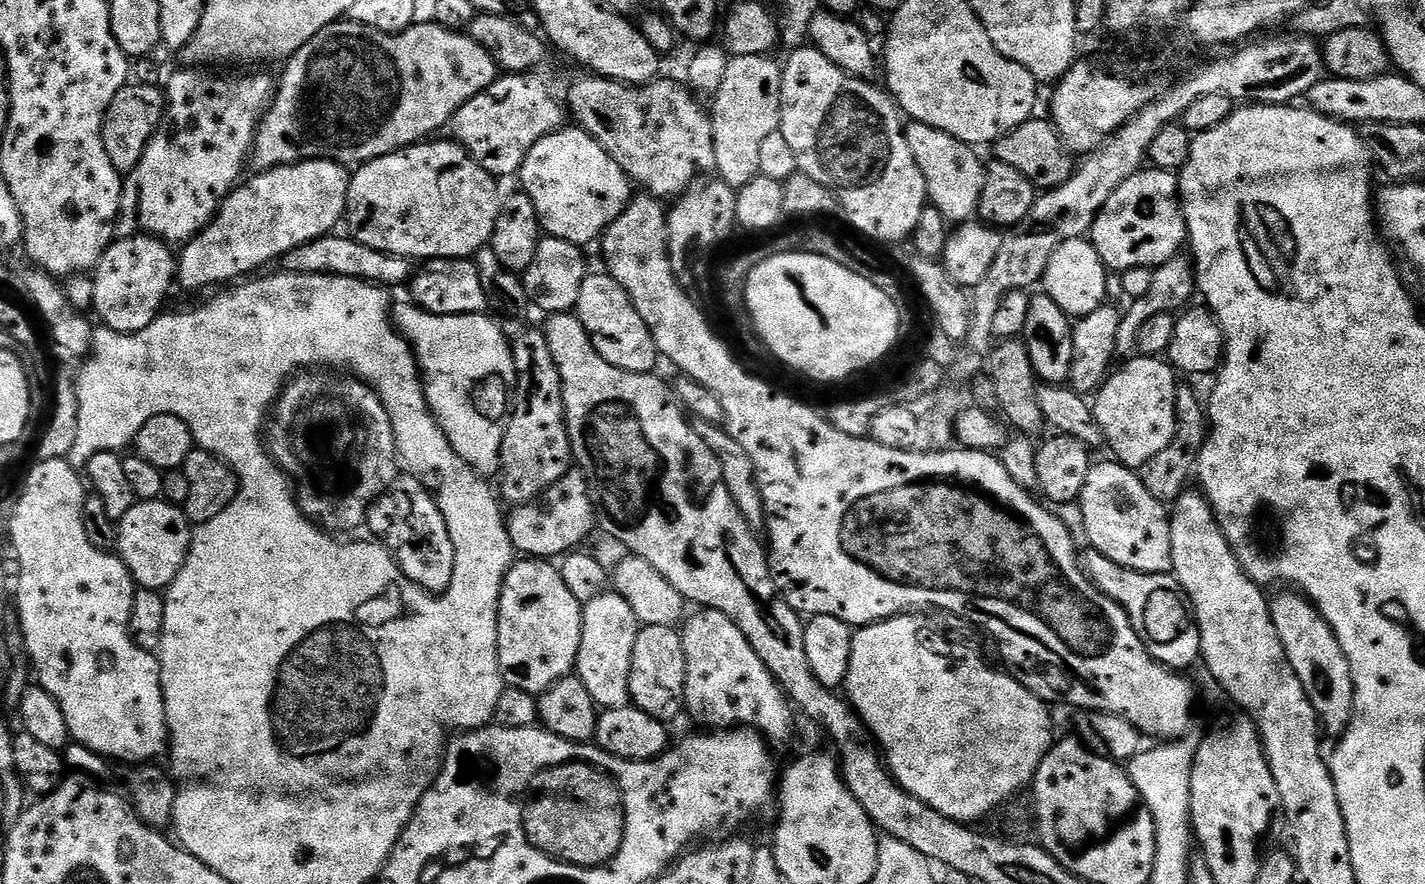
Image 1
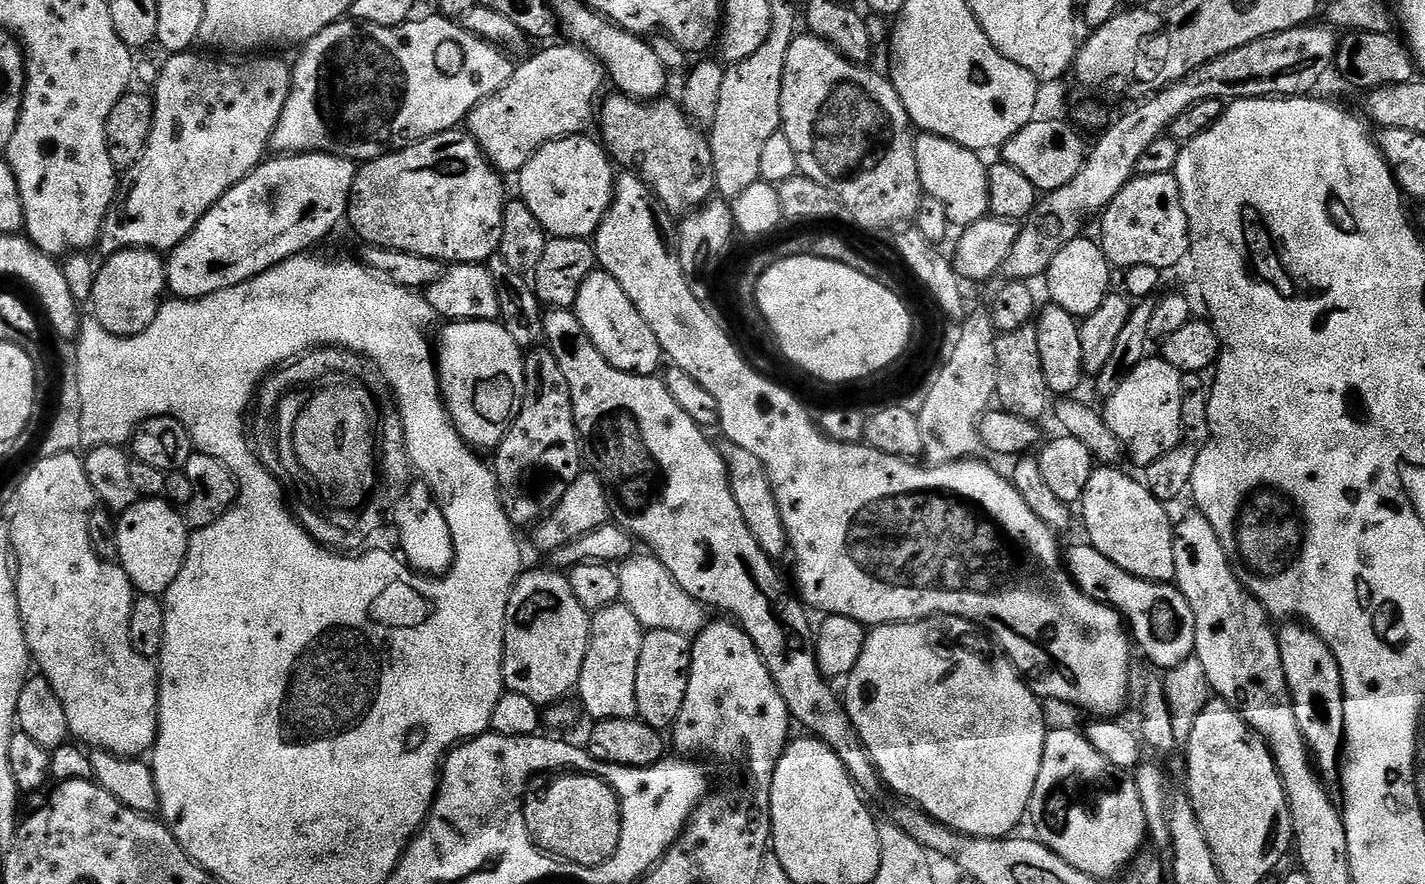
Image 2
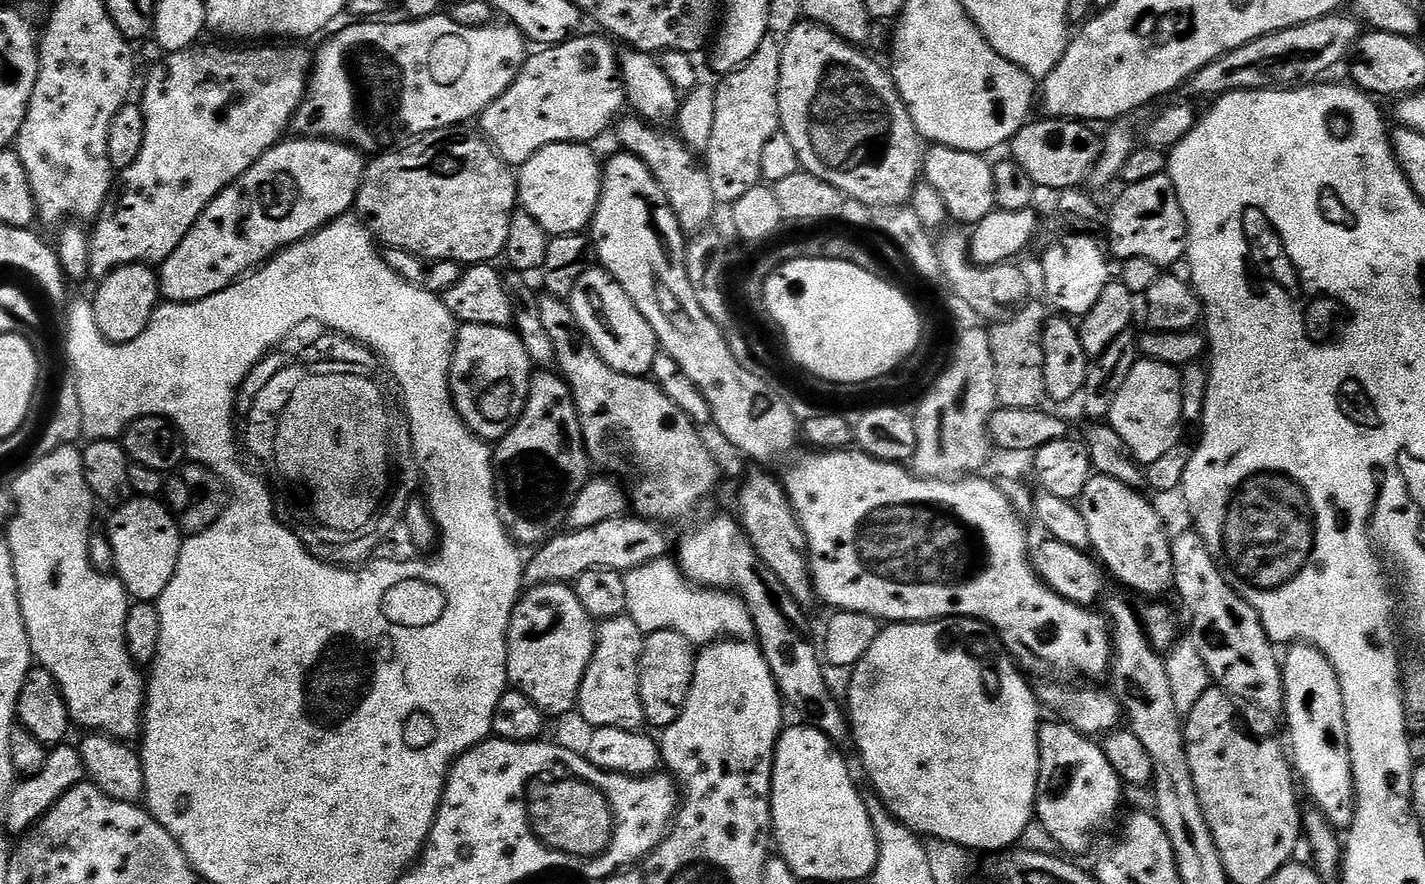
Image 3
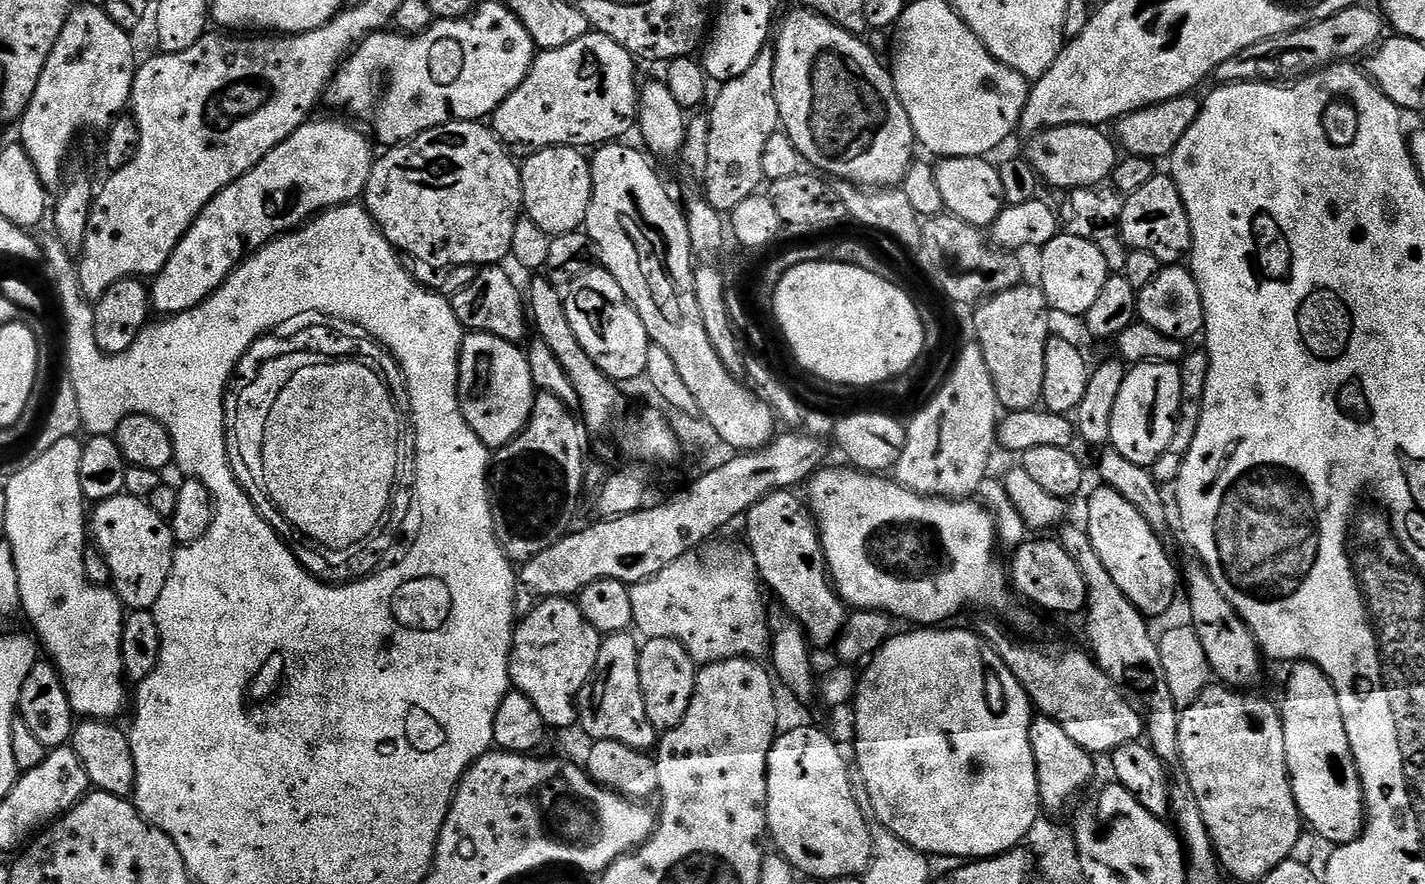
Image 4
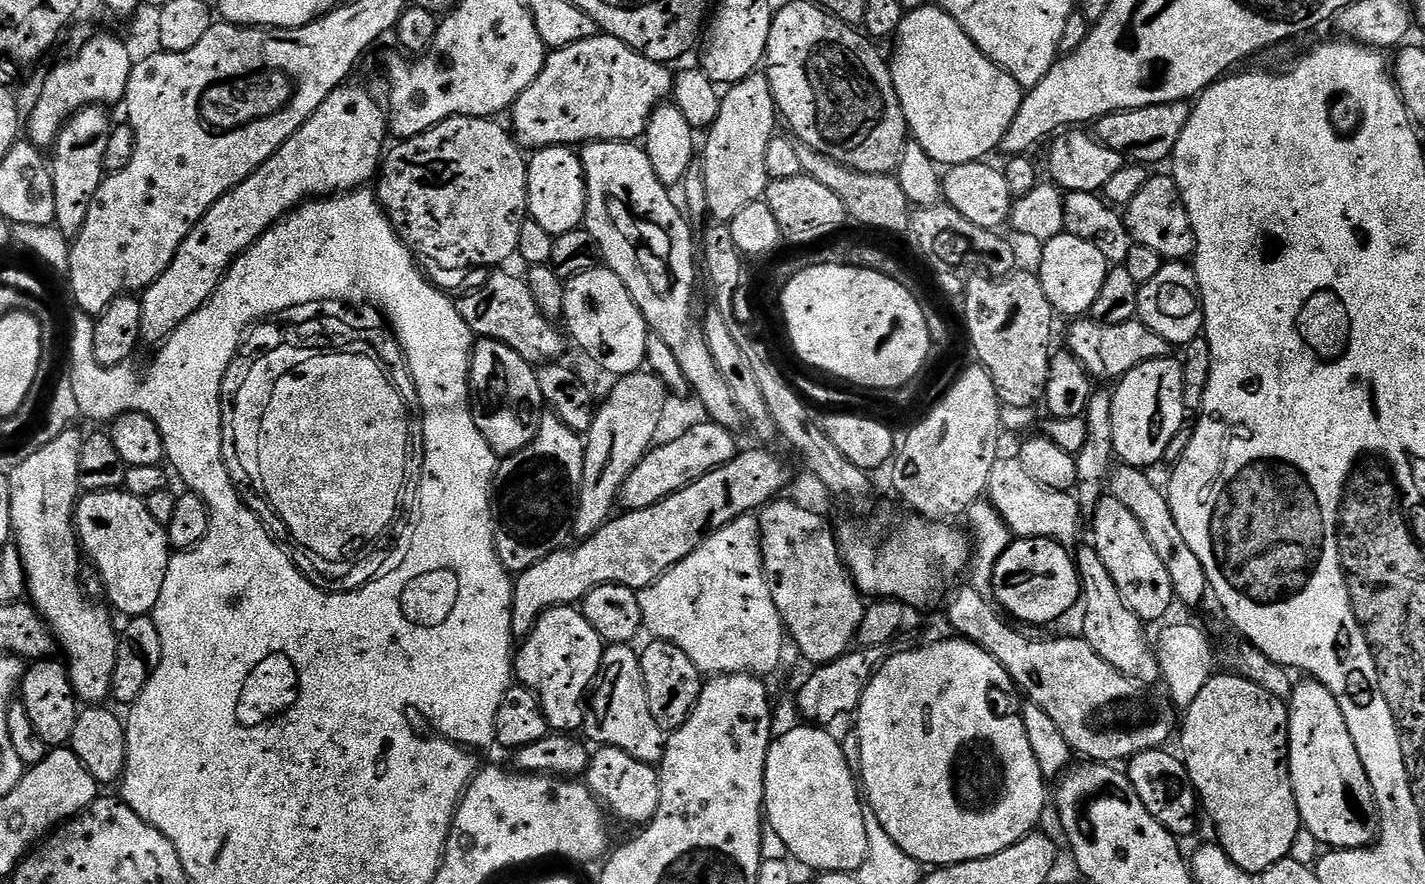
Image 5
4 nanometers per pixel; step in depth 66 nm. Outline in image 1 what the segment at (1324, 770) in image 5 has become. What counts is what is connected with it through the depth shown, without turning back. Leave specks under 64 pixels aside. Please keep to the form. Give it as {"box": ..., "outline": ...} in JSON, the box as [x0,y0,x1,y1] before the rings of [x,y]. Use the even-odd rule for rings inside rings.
{"box":[1270,590,1354,734],"outline":[[[1284,590],[1277,600],[1271,601],[1270,607],[1274,630],[1278,630],[1278,638],[1282,638],[1286,658],[1290,666],[1294,666],[1294,674],[1298,674],[1308,700],[1314,706],[1319,723],[1327,731],[1329,728],[1330,731],[1336,732],[1335,734],[1343,733],[1352,721],[1354,682],[1350,662],[1334,630],[1326,622],[1319,608],[1299,591]]]}

